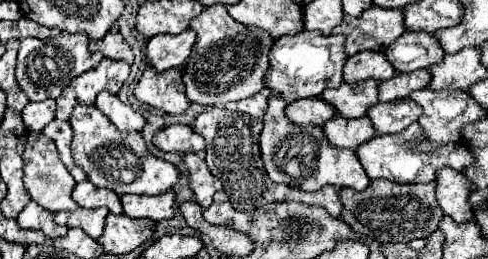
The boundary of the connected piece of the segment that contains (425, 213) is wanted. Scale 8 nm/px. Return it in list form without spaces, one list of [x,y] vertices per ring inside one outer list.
[[[371,181],[371,185],[357,193],[351,189],[339,191],[343,203],[343,221],[351,229],[361,235],[371,235],[379,243],[397,243],[397,241],[411,241],[419,237],[427,237],[431,231],[437,229],[439,221],[443,219],[443,211],[435,203],[435,183],[427,185],[399,185],[391,181]]]

